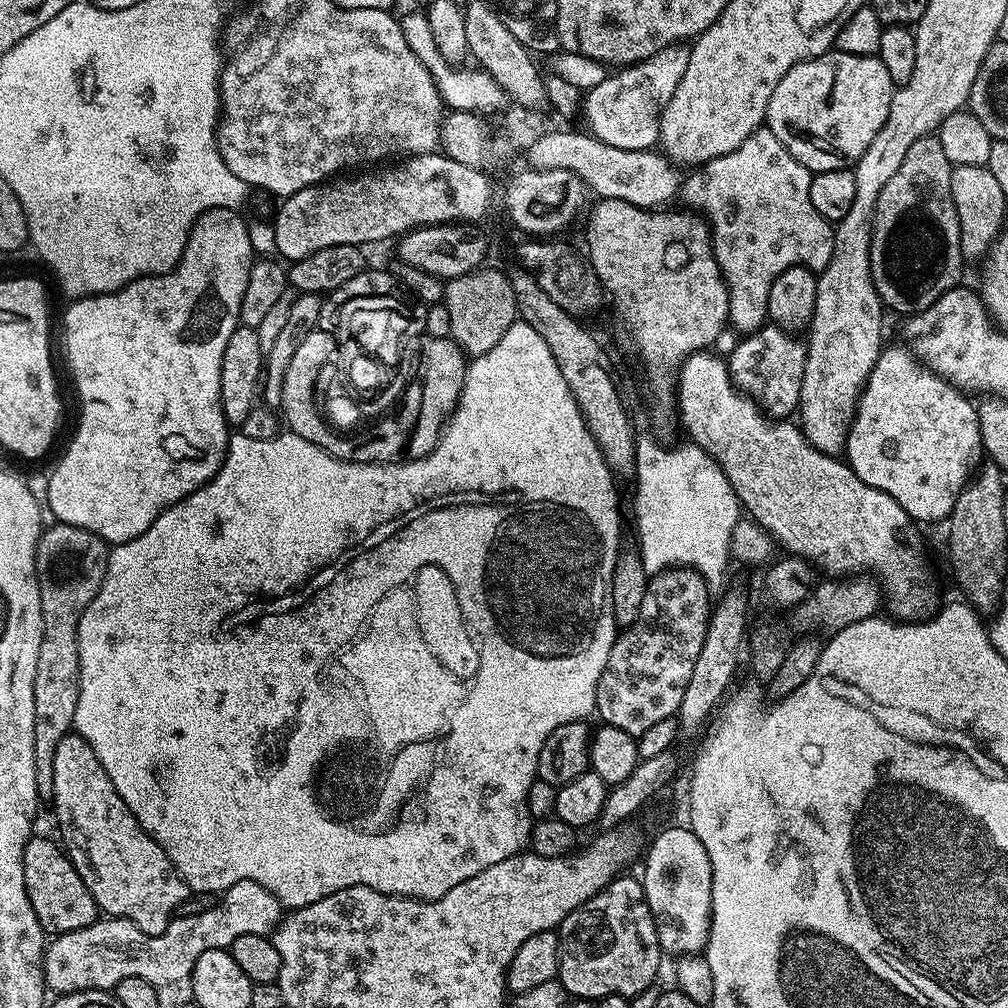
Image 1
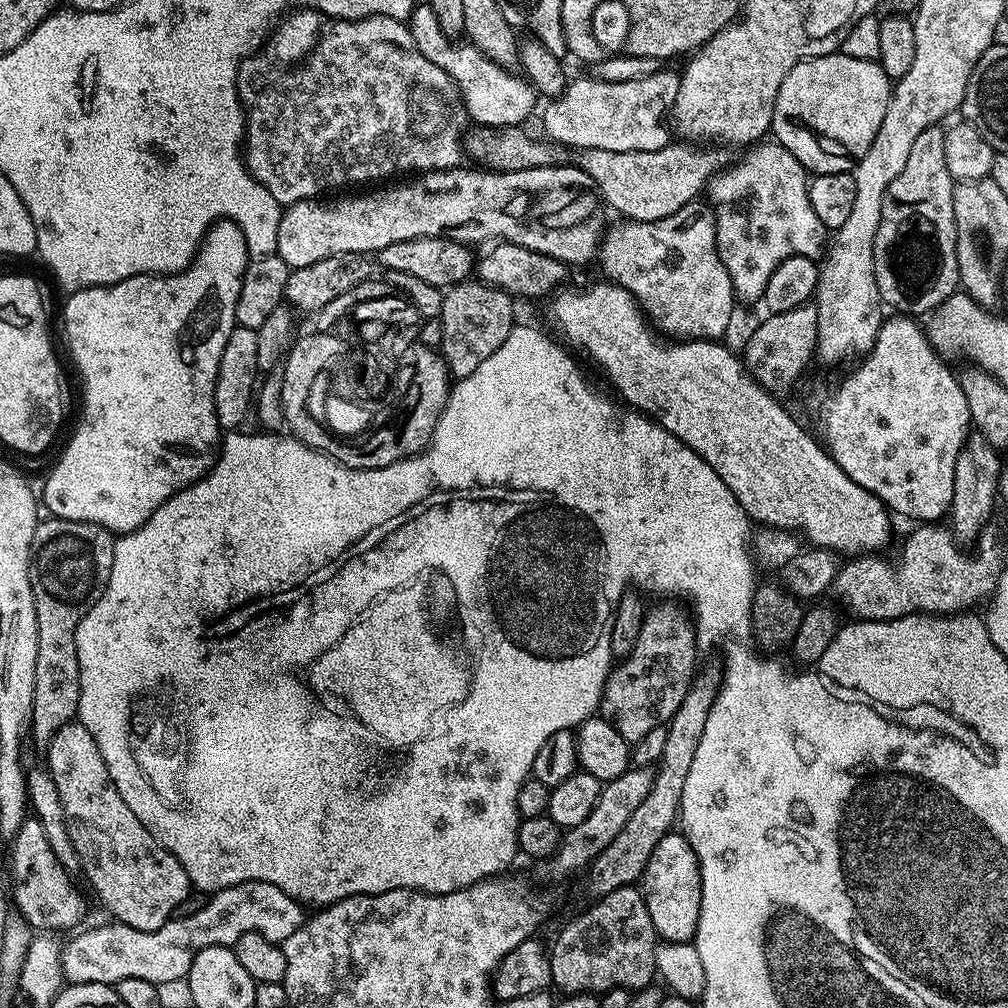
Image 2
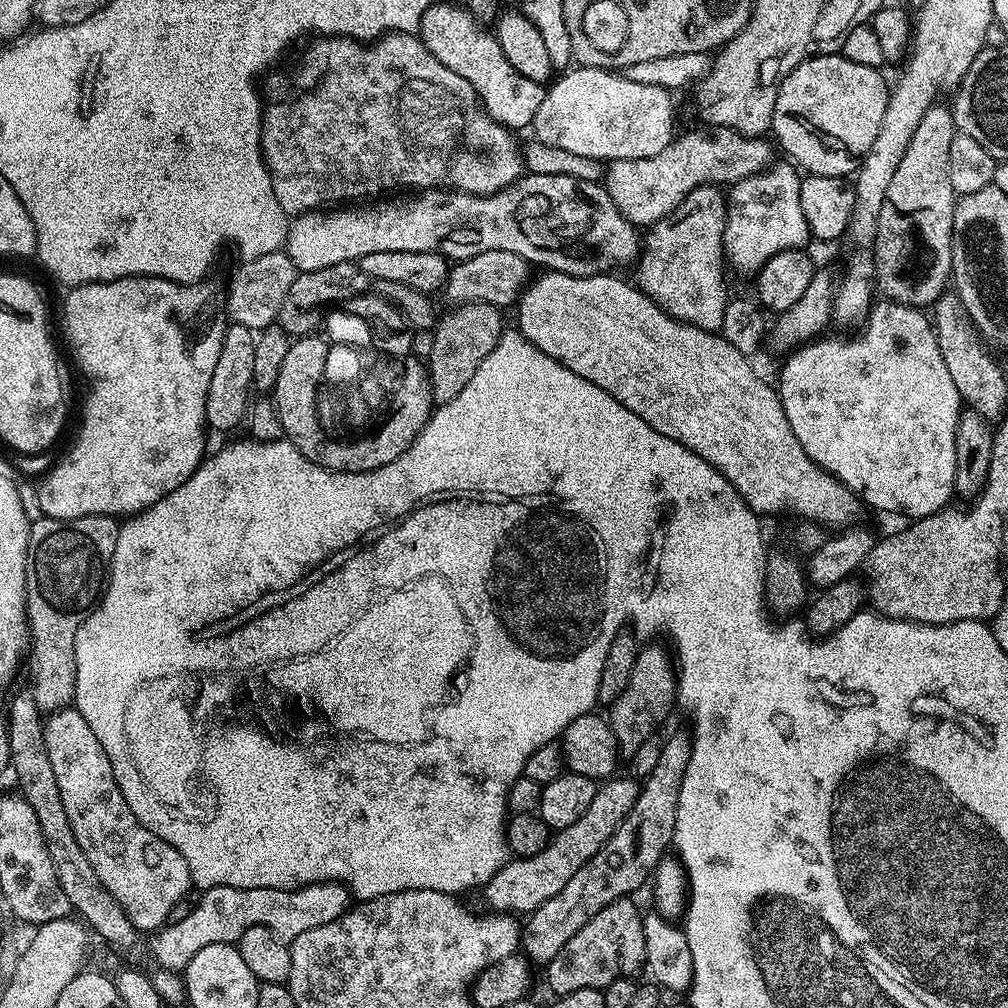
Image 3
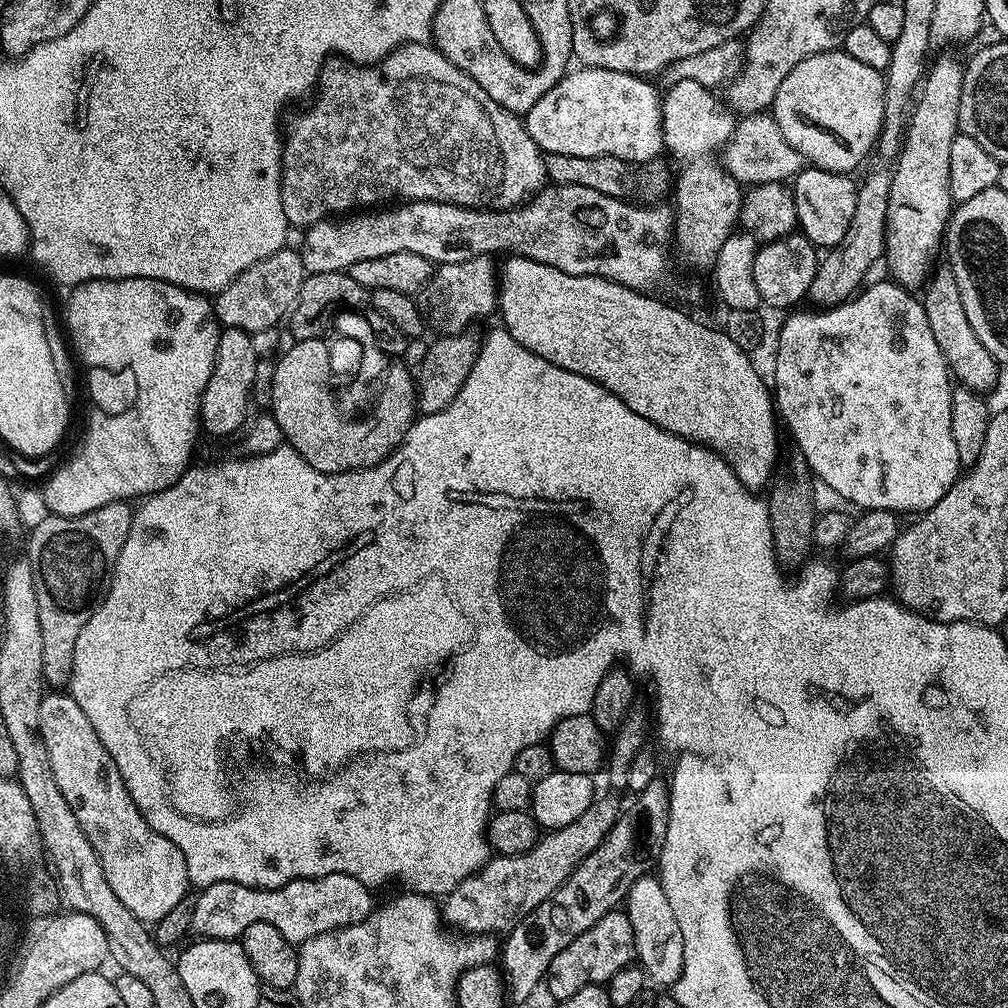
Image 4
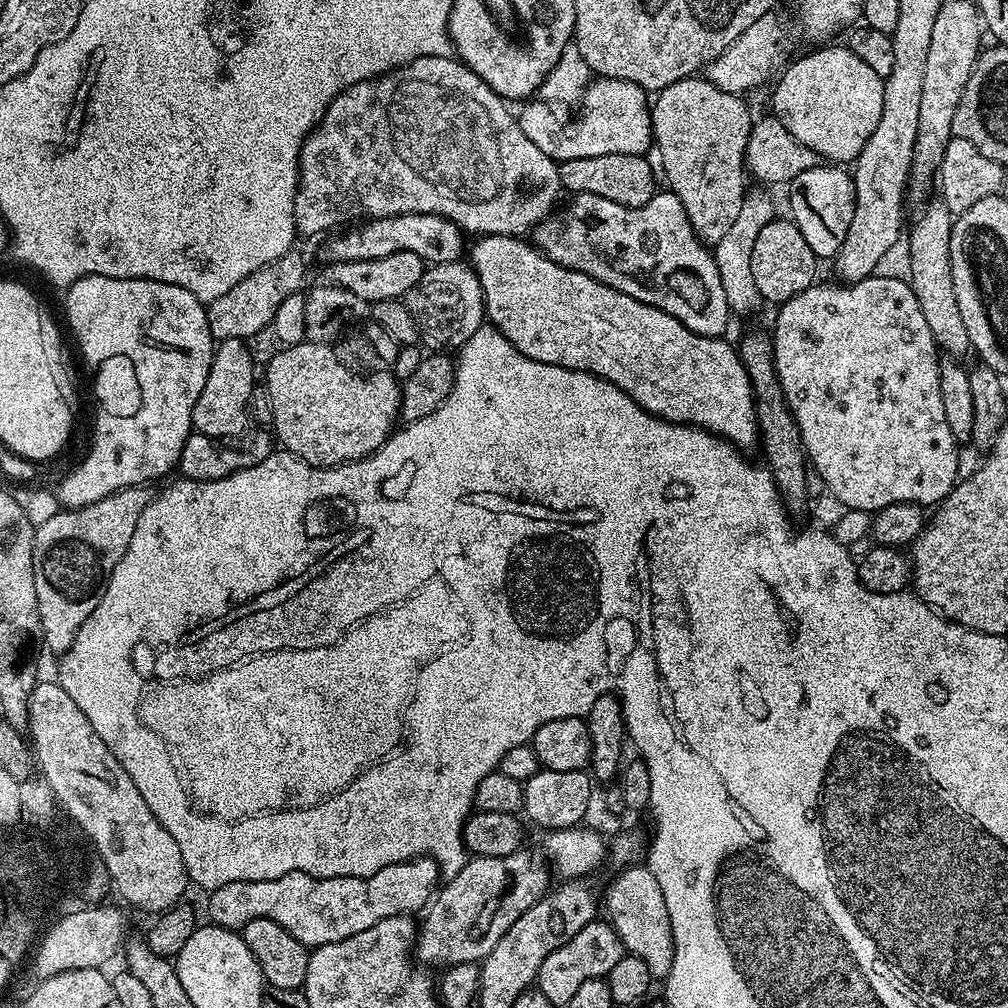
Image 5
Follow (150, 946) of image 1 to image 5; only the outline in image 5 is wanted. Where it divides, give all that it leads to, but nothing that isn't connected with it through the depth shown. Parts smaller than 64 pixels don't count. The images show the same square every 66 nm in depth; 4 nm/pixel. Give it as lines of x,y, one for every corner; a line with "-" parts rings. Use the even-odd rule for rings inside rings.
417,856
415,860
405,860
403,864
386,866
373,876
339,876
317,880
305,872
291,872
277,880
230,882
221,888
211,889
207,919
222,928
240,930
252,920
266,918
278,922
278,926
294,934
298,942
313,949
330,942
342,942
342,938
350,938
350,934
362,934
362,930
370,930
370,926
382,922
382,918
416,914
416,911
419,913
433,899
441,880
440,867
436,861
429,856

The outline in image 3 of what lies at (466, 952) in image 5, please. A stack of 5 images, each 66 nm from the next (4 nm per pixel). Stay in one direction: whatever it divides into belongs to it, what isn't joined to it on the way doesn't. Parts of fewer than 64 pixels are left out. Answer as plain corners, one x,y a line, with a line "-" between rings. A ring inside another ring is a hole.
627,775
619,776
603,781
582,818
578,818
578,822
571,826
559,829
541,852
509,859
496,871
482,888
484,900
491,911
505,914
534,911
542,906
542,902
554,898
554,894
558,894
558,890
562,890
562,886
566,886
566,882
570,882
570,878
574,878
574,874
578,874
578,870
582,870
582,866
586,866
586,862
590,862
590,858
594,858
594,854
598,854
598,850
610,842
614,830
622,826
640,793
640,784
635,779

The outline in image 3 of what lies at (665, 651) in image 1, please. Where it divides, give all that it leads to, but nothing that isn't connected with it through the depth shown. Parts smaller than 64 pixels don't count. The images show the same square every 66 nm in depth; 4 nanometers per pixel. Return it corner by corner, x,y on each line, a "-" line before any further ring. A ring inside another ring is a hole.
655,644
643,647
636,655
627,689
609,707
608,721
620,747
621,757
631,758
638,746
648,740
656,724
660,723
675,705
676,678
671,657

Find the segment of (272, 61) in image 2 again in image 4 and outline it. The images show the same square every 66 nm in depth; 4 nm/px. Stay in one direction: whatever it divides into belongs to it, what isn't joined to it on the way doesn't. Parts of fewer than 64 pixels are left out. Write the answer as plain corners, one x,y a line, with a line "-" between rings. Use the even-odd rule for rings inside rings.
431,43
402,44
380,63
367,66
351,63
344,58
329,59
320,72
320,83
315,96
316,101
309,106
308,112
302,113
289,128
287,125
282,136
284,145
280,175
282,210
293,229
307,230
311,224
351,213
353,209
372,210
389,202
413,200
433,200
443,204
457,204
463,208
502,212
510,208
518,208
531,200
541,188
545,187
548,180
548,171
544,165
546,156
527,132
525,121
517,113
508,112
502,106
498,106
498,102
494,102
494,98
490,98
490,94
486,94
486,90
482,90
482,86
478,86
478,82
474,82
470,74
454,66
454,63
448,61

